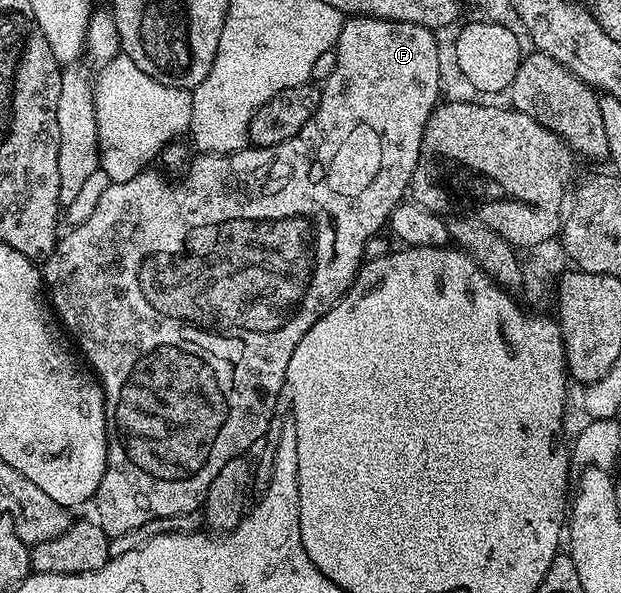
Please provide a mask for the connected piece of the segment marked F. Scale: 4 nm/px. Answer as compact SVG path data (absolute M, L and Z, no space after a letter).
M351 16L344 19L334 51L333 72L322 81L317 110L296 136L268 148L248 146L233 154L205 152L196 155L196 160L186 165L183 180L176 184L170 184L165 177L152 170L139 172L129 178L129 182L111 183L105 194L101 194L93 214L89 214L85 222L68 227L60 235L53 254L42 261L41 271L49 303L74 347L103 385L107 415L107 465L101 486L97 486L95 491L93 505L97 523L107 531L108 537L137 530L153 519L184 518L190 512L198 513L207 499L207 484L213 482L215 475L221 471L223 461L247 454L255 443L259 444L268 435L270 420L281 404L279 395L282 397L285 392L289 358L293 358L297 342L305 338L309 326L313 326L317 318L350 293L351 284L365 260L363 251L367 240L384 231L391 212L408 195L425 126L435 105L441 100L434 31L416 24L378 20L372 16Z

